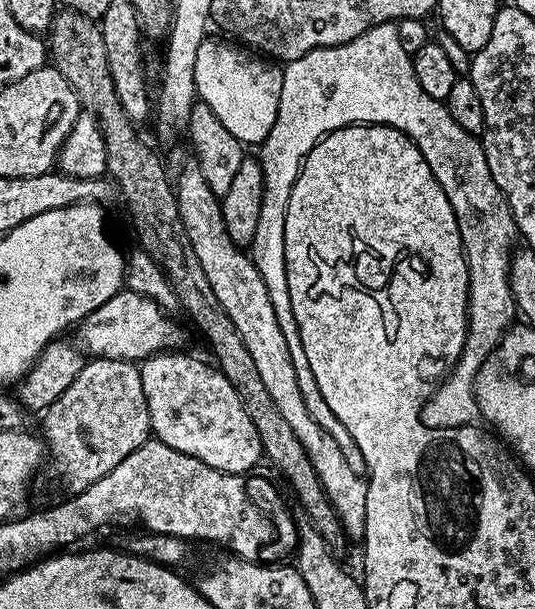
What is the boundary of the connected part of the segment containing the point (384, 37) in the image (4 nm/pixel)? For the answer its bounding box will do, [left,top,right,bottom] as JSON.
[251,23,518,467]

